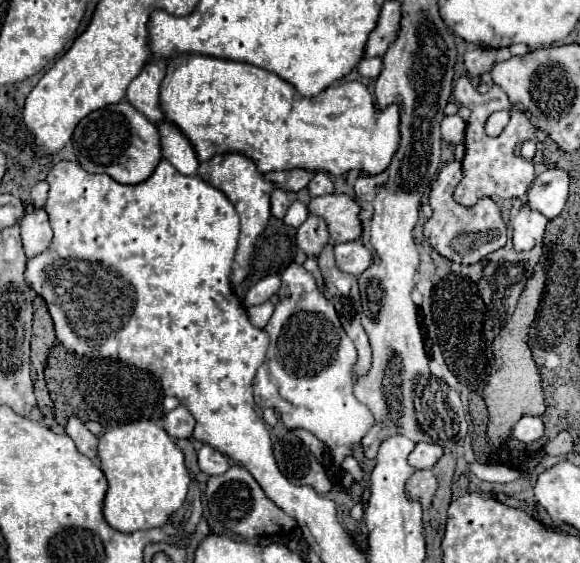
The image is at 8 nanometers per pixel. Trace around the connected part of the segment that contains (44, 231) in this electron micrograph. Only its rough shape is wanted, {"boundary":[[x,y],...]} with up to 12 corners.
{"boundary":[[30,209],[20,223],[28,259],[50,247],[46,211]]}

